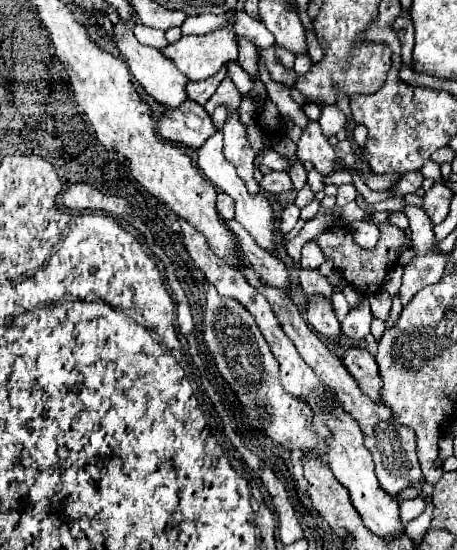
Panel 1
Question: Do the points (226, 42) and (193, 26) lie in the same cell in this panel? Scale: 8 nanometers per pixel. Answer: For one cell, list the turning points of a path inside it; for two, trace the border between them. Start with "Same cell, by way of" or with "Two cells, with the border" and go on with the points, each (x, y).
Two cells, with the border (183, 35), (201, 36), (211, 34), (212, 32), (217, 32), (218, 30), (221, 30), (223, 27), (230, 26)

